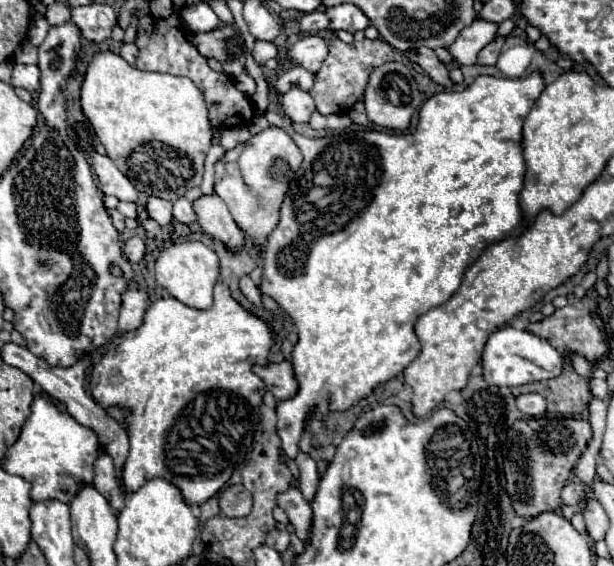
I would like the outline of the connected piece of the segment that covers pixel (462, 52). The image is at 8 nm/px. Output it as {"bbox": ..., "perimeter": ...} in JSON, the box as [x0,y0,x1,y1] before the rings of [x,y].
{"bbox":[448,18,498,66],"perimeter":[[[476,18],[470,26],[466,26],[460,36],[456,38],[456,42],[448,48],[454,56],[454,60],[464,66],[464,64],[476,64],[476,56],[478,52],[496,38],[496,30],[498,24],[496,22],[488,22],[484,18]]]}

